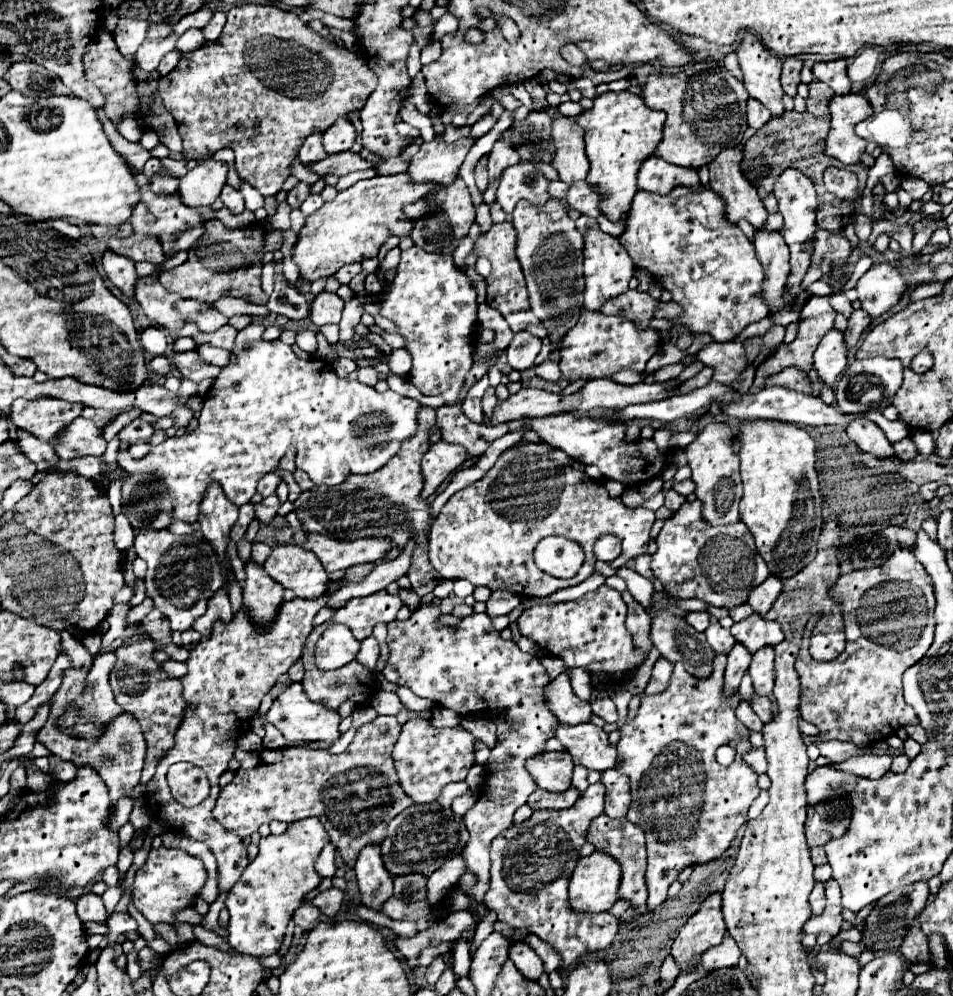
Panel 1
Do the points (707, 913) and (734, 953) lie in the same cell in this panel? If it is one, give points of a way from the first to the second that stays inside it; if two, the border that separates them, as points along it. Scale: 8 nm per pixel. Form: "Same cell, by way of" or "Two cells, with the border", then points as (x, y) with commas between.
Two cells, with the border (685, 970), (696, 962), (696, 958), (699, 955), (702, 955), (706, 950), (714, 946), (718, 946), (728, 936)

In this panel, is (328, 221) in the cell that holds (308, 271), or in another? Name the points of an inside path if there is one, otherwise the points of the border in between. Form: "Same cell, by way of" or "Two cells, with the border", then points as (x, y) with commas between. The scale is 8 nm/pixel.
Same cell, by way of (319, 246)

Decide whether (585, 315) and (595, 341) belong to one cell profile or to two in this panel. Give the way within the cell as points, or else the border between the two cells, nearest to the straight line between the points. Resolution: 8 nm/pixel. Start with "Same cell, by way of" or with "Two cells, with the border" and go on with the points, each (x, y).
Same cell, by way of (591, 328)

